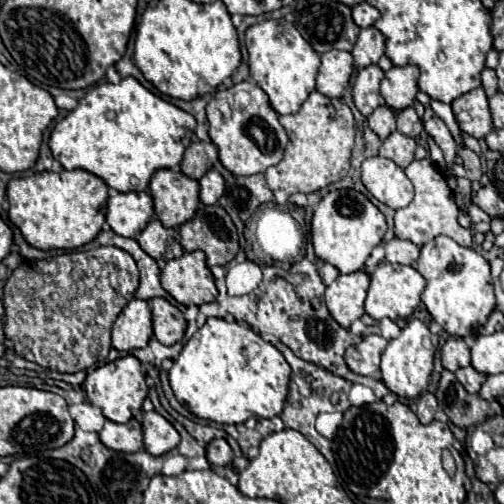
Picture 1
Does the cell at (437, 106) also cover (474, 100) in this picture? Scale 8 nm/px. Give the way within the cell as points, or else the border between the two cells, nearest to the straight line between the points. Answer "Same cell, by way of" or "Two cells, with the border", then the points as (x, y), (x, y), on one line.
Two cells, with the border (451, 104), (453, 115), (456, 117), (456, 121), (458, 122), (461, 132)

